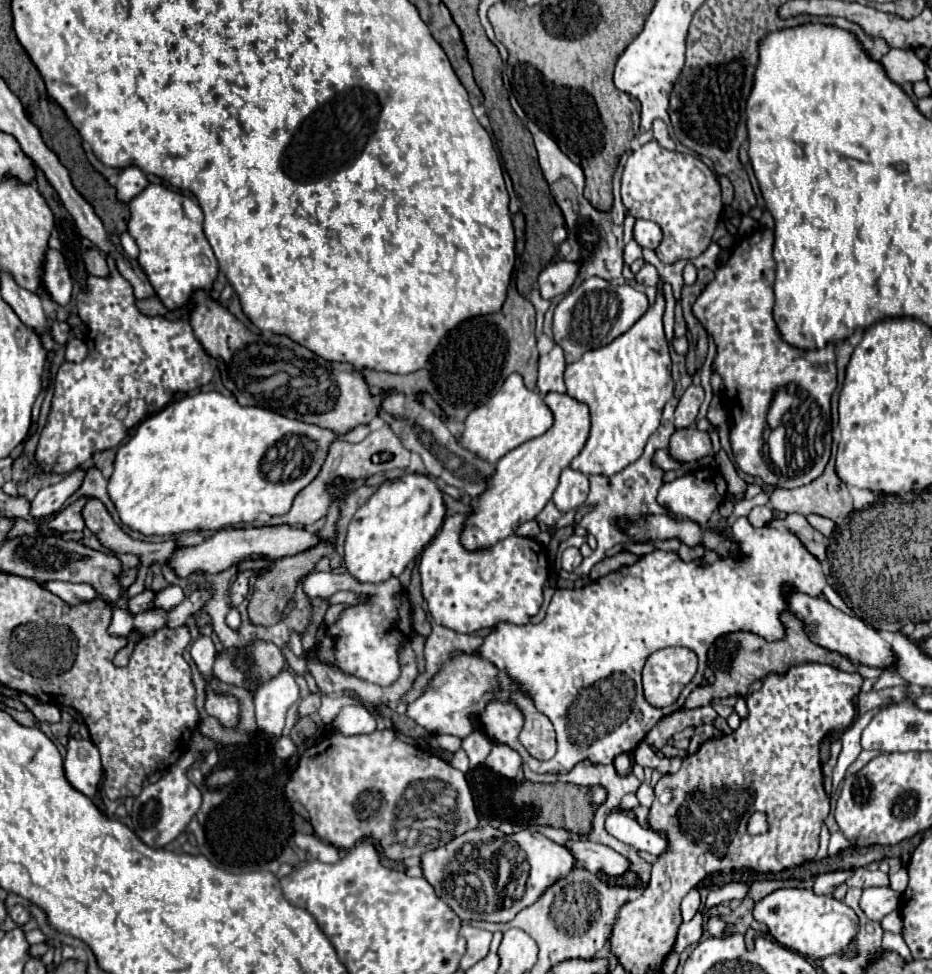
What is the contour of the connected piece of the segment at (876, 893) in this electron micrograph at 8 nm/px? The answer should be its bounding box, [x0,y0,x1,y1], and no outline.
[860,888,900,920]

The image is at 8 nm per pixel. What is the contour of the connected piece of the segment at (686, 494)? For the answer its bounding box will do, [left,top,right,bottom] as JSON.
[658,470,726,524]

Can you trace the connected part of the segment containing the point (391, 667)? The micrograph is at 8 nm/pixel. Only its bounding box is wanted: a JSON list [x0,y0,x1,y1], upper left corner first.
[304,572,412,686]

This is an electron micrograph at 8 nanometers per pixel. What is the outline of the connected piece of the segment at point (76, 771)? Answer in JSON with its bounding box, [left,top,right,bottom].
[64,738,102,798]

